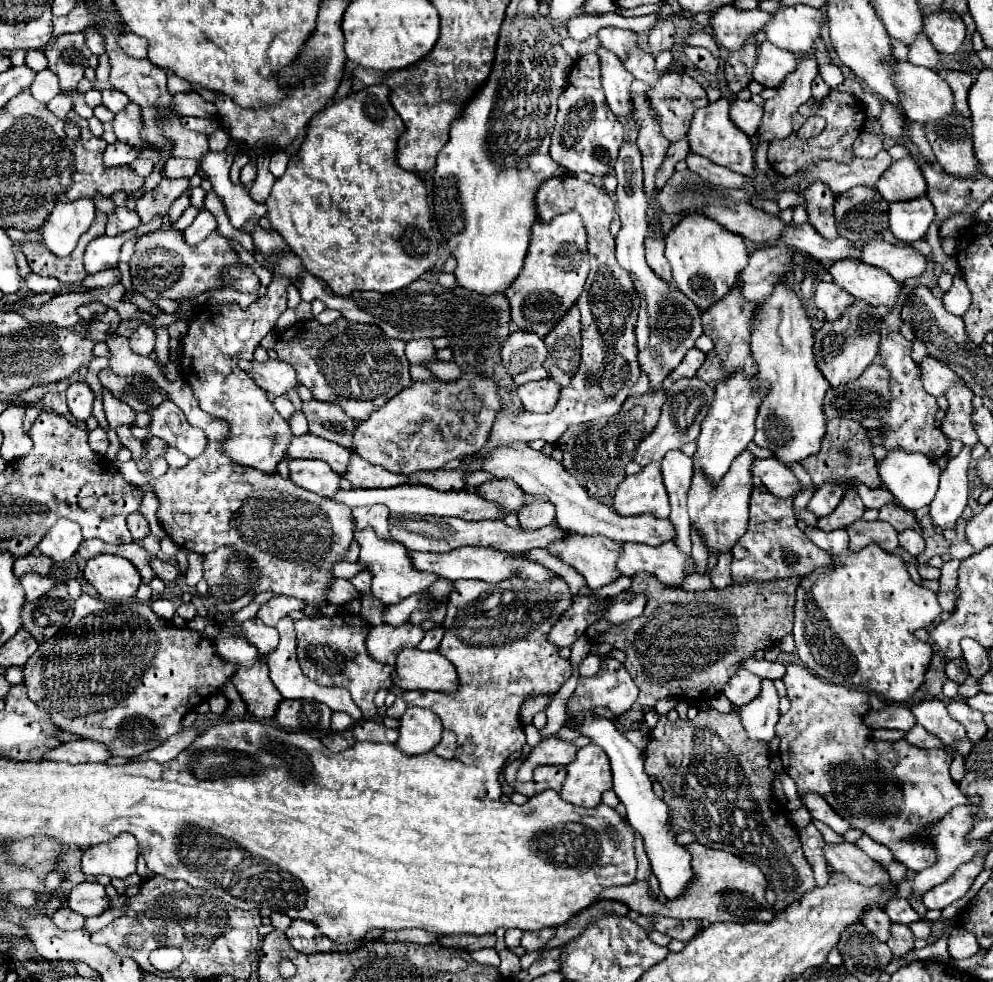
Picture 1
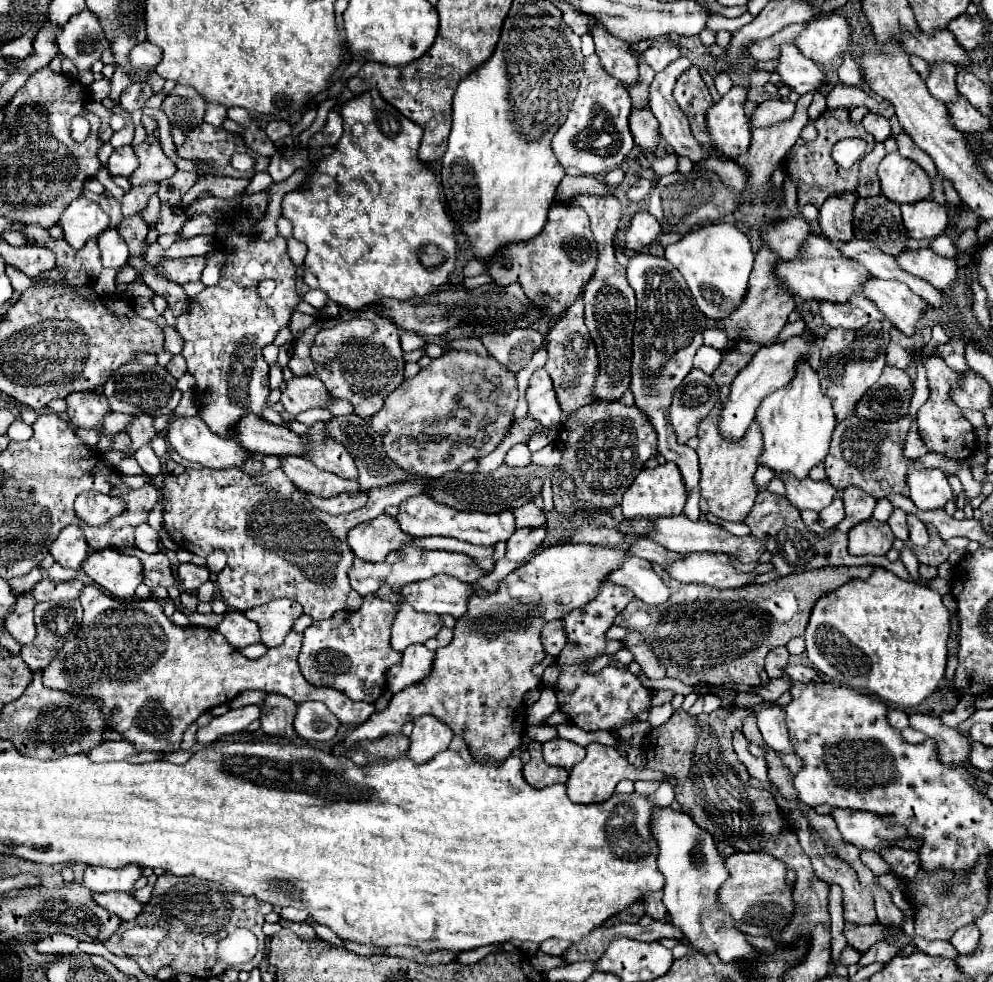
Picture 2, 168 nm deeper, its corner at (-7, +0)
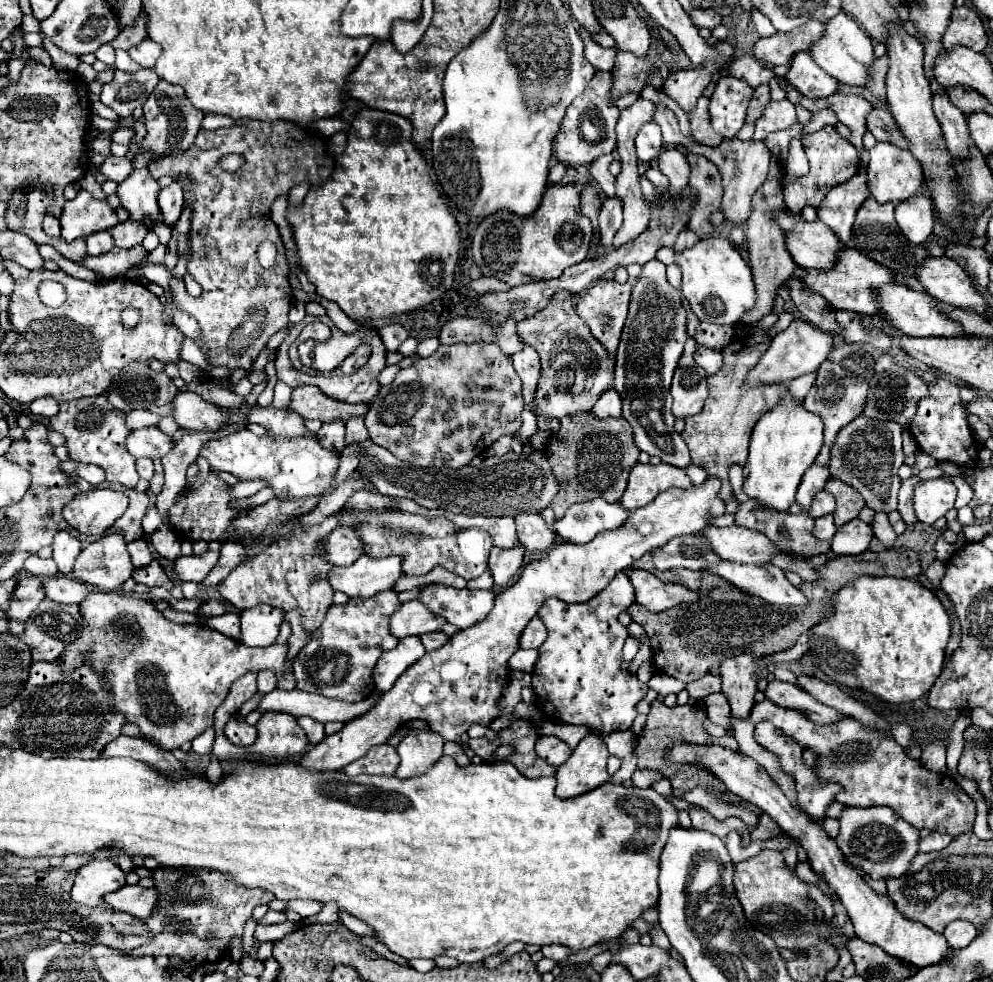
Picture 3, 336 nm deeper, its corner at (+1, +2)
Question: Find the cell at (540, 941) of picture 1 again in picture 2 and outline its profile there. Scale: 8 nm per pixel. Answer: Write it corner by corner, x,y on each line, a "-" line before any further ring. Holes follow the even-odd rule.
547,939
545,943
541,943
539,945
539,949
543,951
543,953
547,953
547,955
563,955
565,951
567,951
567,947
569,947
571,943
569,941
561,941
561,939

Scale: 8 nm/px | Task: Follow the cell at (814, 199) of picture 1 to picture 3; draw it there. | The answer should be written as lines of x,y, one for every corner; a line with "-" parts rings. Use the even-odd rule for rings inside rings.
861,167
857,175
841,185
835,185
825,201
819,205
819,219
843,241
851,239
851,229
855,223
855,215
865,199
871,197
867,187
867,173

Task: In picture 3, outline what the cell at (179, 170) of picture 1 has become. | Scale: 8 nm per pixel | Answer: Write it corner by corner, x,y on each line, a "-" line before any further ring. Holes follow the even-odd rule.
175,181
159,191
159,207
161,213
165,217
165,225
173,227
173,223
179,219
181,209
183,209
183,193
181,193
181,185
177,185

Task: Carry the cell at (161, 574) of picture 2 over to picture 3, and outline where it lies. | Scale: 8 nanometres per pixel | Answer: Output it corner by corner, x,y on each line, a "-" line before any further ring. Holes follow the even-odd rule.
153,559
145,569
139,569
133,573
133,579
141,585
147,585
147,587
165,587
165,589
173,589
173,581
165,575
163,567
159,565
157,559

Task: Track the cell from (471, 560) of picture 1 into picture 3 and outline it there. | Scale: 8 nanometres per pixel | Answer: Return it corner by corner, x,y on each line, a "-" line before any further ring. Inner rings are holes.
361,555
349,567
333,567
329,571
329,583
333,591
341,591
351,599
373,597
379,591
387,591
401,577
401,557
385,557
373,561

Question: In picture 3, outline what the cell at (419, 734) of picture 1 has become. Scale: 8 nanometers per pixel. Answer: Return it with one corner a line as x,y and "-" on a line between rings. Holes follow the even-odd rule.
413,729
397,747
401,763
397,767
399,779
411,779
423,775
431,765
443,757
443,741
433,731

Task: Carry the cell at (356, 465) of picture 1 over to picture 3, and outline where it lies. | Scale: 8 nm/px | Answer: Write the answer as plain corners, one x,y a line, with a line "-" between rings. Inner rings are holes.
273,405
269,407
251,407
249,415
247,415
249,423
257,423
263,425
267,431
273,431
277,435
283,437
297,437
297,435
309,435
315,437
305,425
303,425
303,417
297,415
295,411
283,411
283,409
275,409

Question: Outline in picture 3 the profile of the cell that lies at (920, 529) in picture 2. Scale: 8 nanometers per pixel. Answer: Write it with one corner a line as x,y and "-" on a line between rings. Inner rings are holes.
909,477
901,481
901,489
899,489
899,509
897,511
901,513
907,525
913,525
917,521
915,509
913,509
913,489
917,483
919,483
919,477

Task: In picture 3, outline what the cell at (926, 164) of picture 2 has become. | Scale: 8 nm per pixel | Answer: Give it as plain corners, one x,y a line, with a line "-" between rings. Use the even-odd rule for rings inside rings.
873,107
867,115
867,129
875,135
877,141
889,141
893,145
907,149
905,137
901,137
901,131
897,129
897,123
893,121
893,115
889,113
889,109

